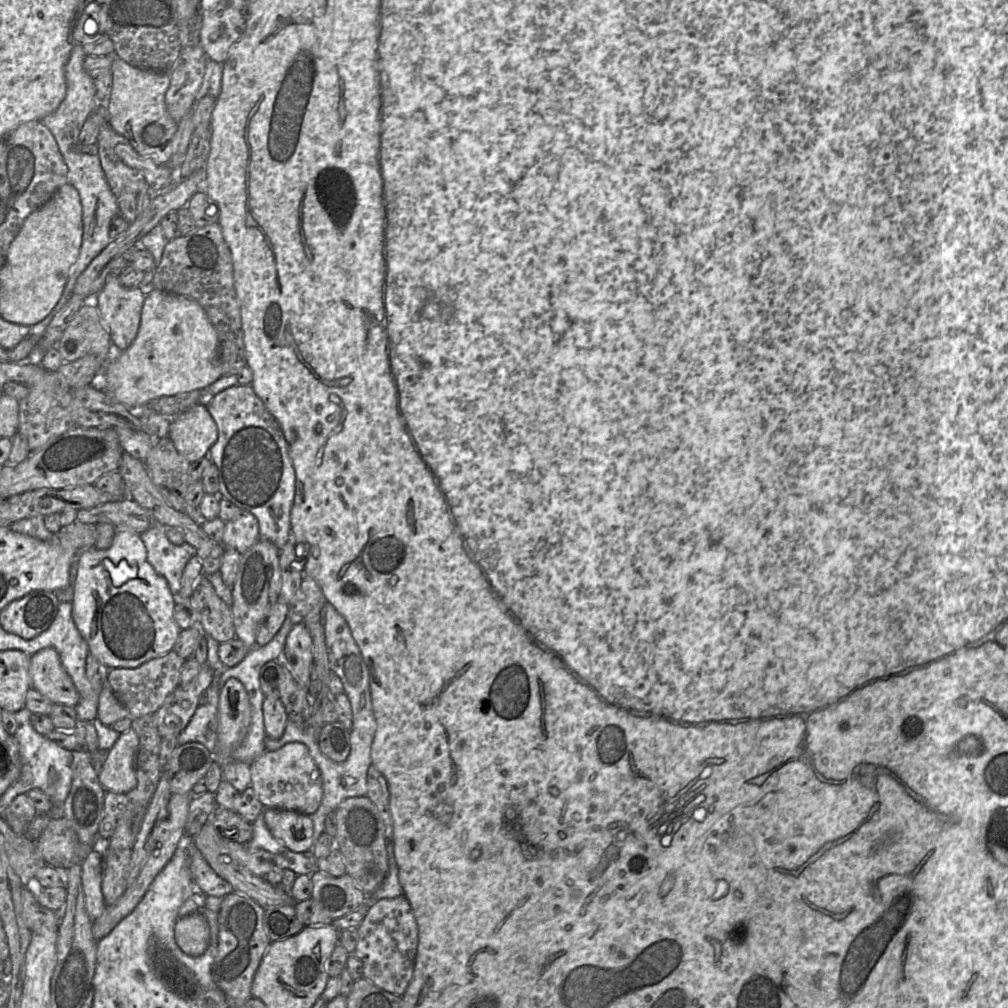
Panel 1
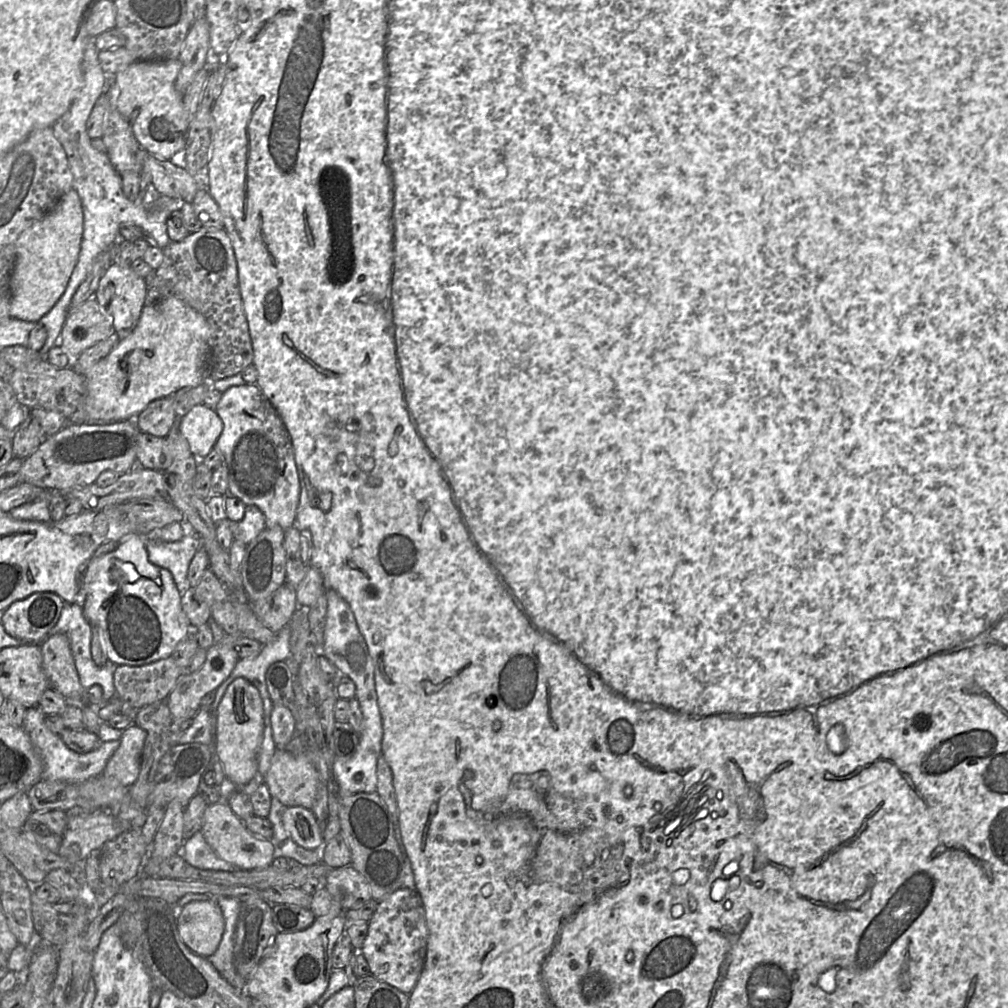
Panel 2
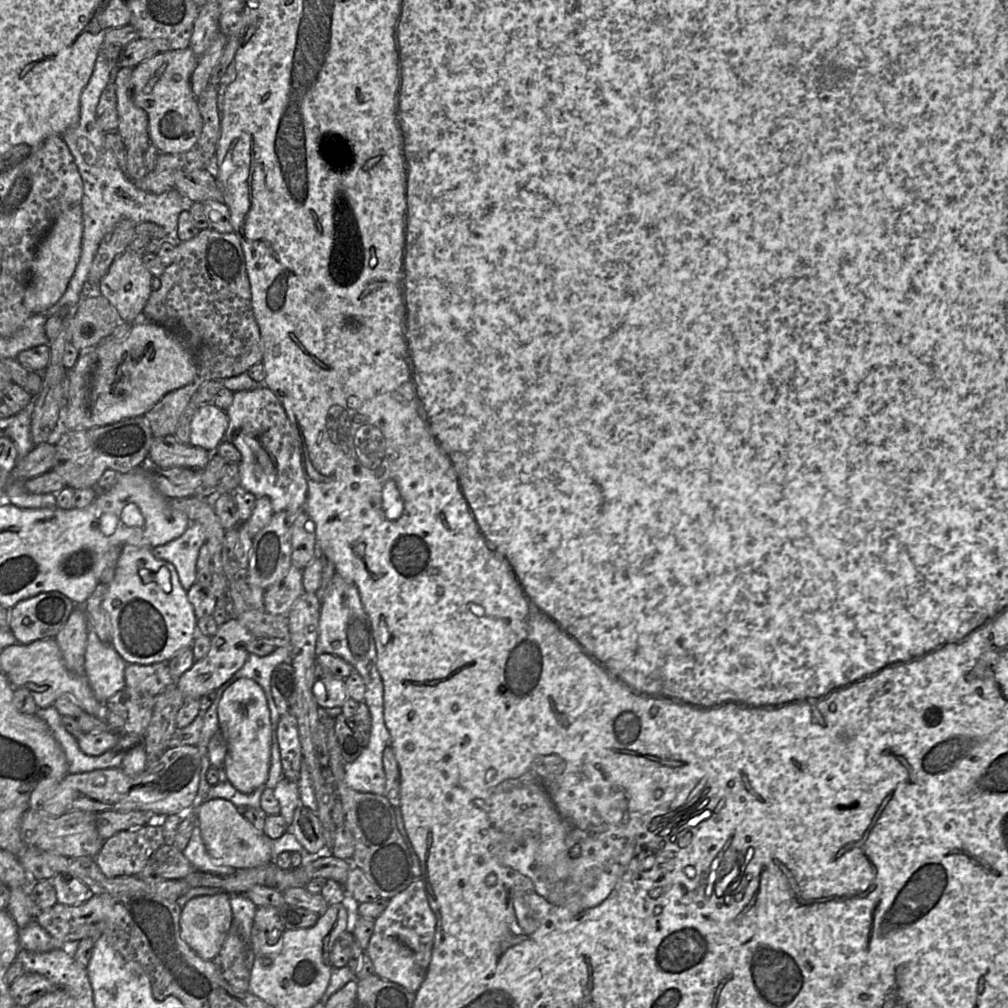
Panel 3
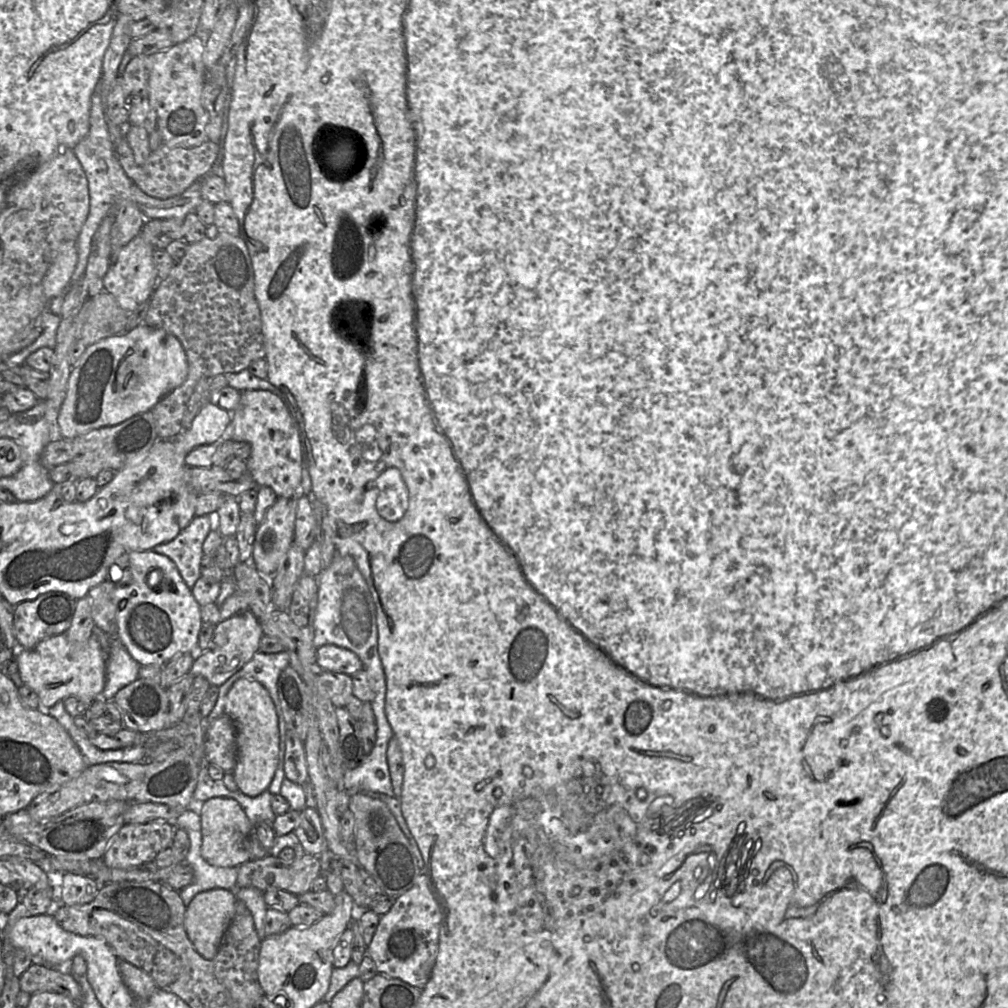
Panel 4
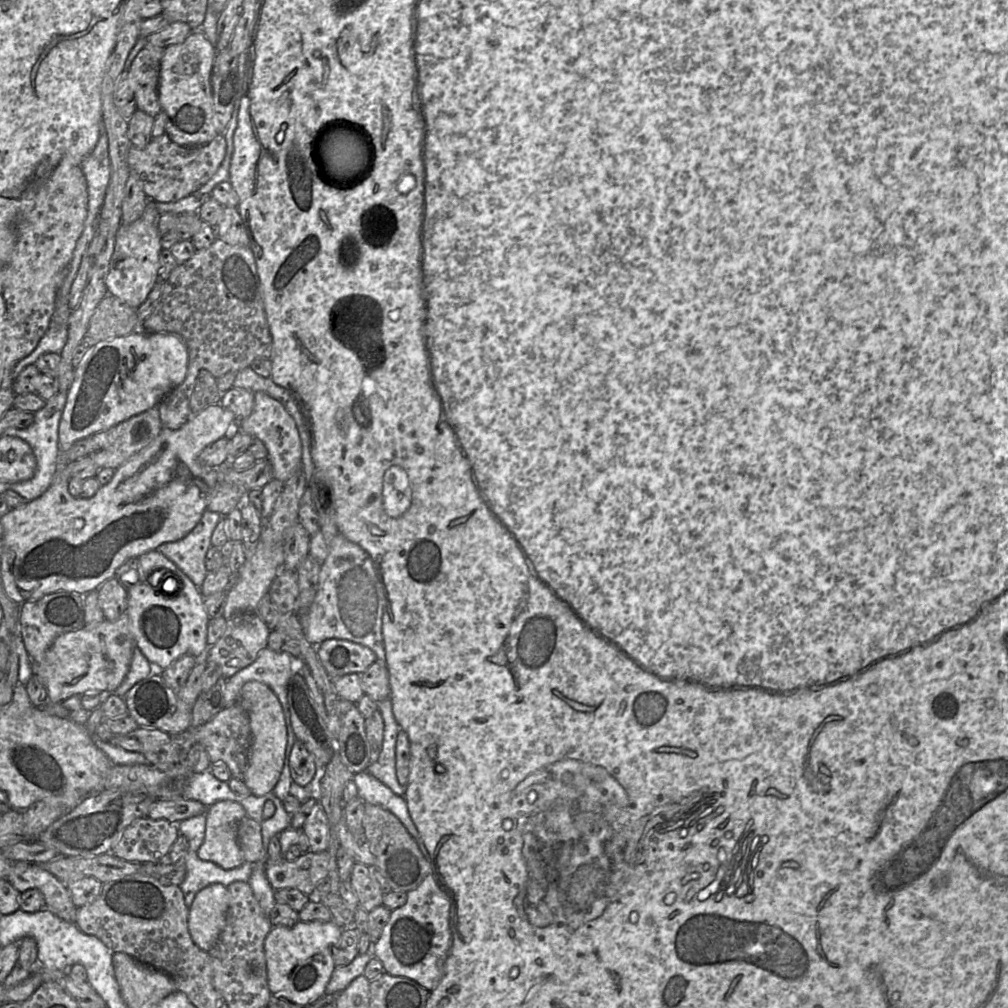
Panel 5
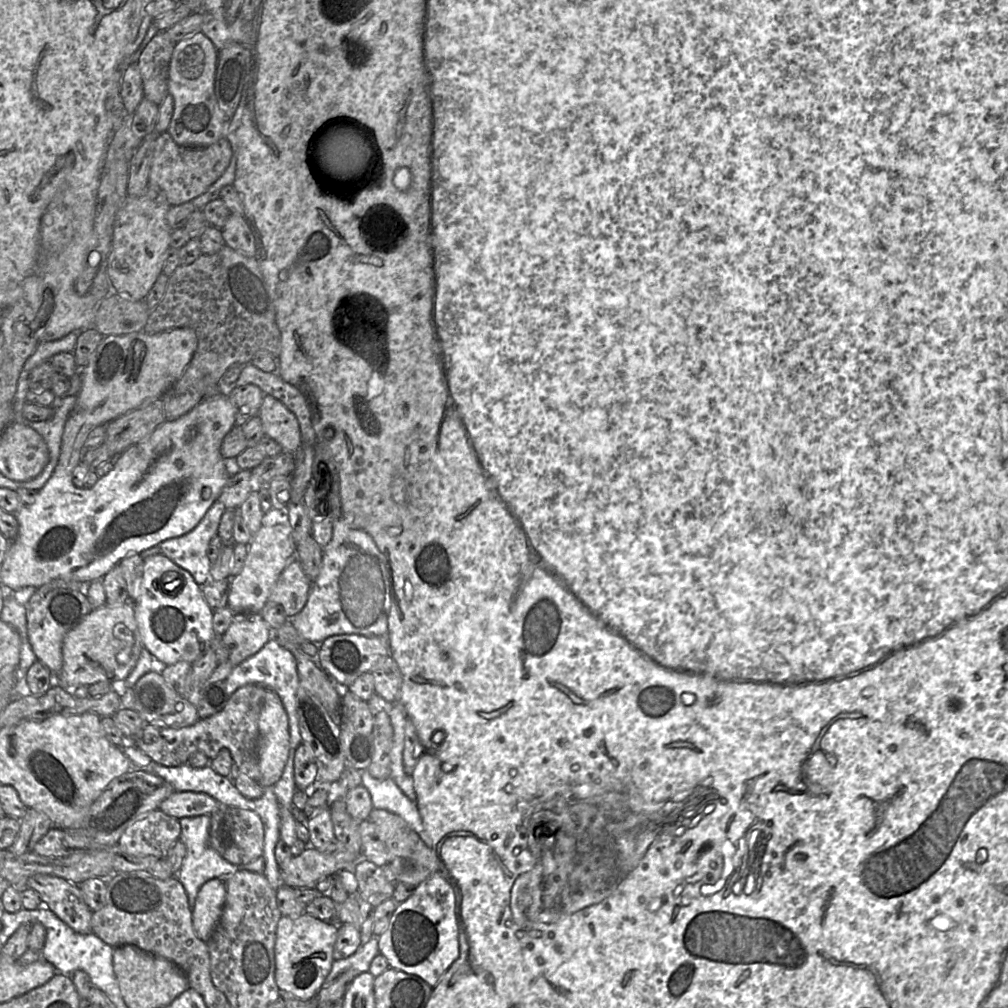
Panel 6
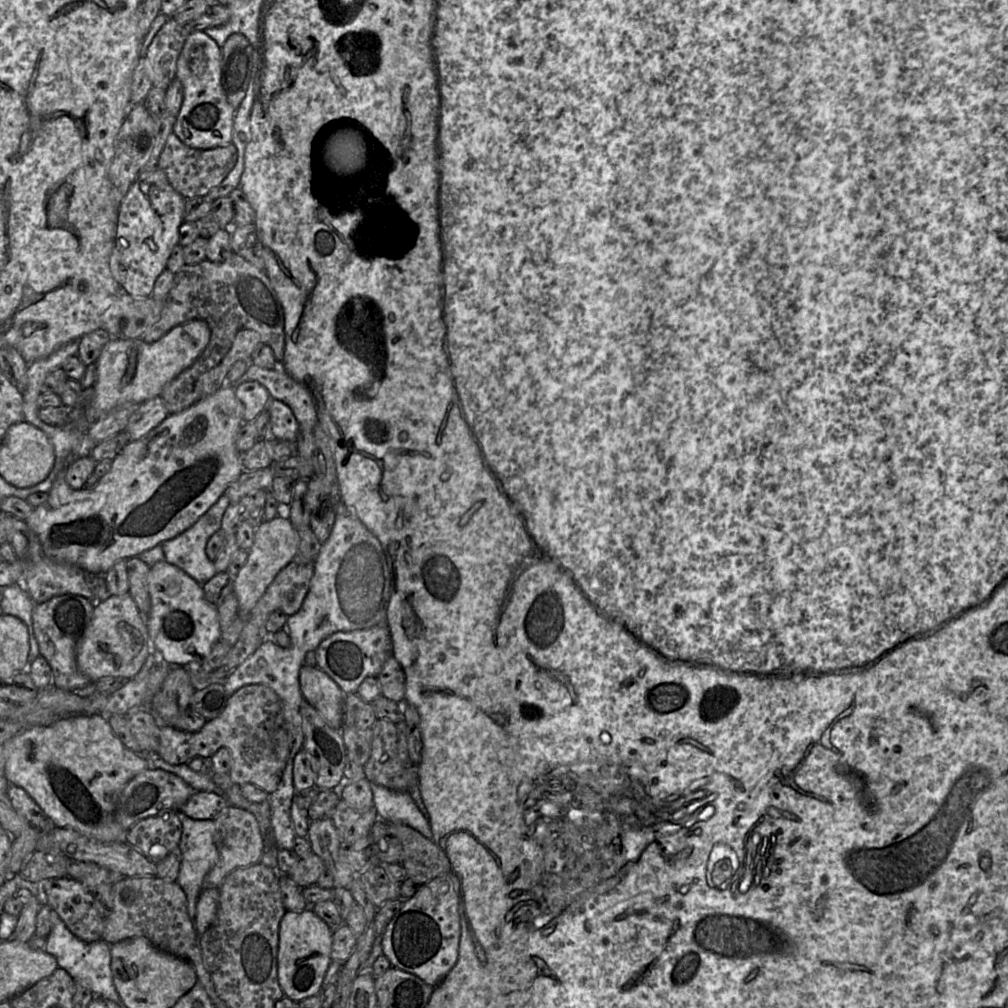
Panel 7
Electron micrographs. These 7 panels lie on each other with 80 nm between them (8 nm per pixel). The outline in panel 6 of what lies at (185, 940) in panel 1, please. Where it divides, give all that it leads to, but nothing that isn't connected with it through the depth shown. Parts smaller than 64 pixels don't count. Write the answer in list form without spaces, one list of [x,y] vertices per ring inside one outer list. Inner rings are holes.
[[[219,879],[207,881],[198,891],[192,909],[192,923],[199,939],[207,942],[221,917],[226,899],[225,883]]]

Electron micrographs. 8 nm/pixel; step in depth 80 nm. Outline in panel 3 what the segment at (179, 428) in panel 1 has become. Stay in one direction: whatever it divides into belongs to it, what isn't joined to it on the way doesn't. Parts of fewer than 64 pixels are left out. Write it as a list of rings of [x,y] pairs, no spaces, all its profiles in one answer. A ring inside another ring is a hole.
[[[212,402],[198,407],[191,421],[189,445],[216,451],[224,441],[228,424],[226,412]]]

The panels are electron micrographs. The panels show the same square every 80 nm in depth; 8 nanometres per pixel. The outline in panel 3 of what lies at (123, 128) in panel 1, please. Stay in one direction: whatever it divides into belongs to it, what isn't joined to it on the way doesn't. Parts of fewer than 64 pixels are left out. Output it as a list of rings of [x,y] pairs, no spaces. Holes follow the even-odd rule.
[[[187,47],[158,53],[133,68],[133,101],[147,113],[150,143],[161,153],[189,152],[200,137],[203,120],[190,82],[198,61],[199,57]]]

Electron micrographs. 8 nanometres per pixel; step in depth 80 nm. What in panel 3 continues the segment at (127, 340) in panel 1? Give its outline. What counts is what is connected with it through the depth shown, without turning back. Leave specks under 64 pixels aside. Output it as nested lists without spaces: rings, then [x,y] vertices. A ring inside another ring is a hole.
[[[127,249],[113,261],[98,284],[98,292],[108,299],[122,320],[128,323],[134,323],[140,319],[152,292],[153,275],[144,266],[142,256]]]

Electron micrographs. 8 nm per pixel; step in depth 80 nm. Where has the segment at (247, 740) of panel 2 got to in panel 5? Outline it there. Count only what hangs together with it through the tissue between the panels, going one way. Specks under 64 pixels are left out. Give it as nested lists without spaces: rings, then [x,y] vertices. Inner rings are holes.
[[[258,681],[244,684],[239,696],[239,703],[248,713],[251,727],[251,744],[248,764],[242,780],[254,796],[271,792],[277,784],[284,764],[287,743],[287,728],[282,706],[269,686]]]

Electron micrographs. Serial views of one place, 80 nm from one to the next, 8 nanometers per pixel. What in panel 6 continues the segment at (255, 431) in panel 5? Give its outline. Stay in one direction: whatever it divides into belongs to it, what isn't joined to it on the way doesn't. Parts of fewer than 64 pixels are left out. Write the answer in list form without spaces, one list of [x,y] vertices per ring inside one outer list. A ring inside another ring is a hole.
[[[264,395],[257,416],[261,419],[266,436],[275,440],[283,449],[283,453],[294,455],[302,444],[300,426],[295,415],[284,404],[270,395]]]

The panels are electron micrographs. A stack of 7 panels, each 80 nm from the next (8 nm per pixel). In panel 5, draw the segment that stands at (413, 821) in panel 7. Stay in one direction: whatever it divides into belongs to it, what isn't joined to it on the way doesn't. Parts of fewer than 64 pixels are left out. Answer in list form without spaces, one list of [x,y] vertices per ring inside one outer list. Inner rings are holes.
[[[367,771],[354,774],[352,780],[357,786],[357,796],[369,804],[378,805],[394,814],[414,838],[422,854],[428,859],[428,852],[411,819],[404,797],[396,795]]]

